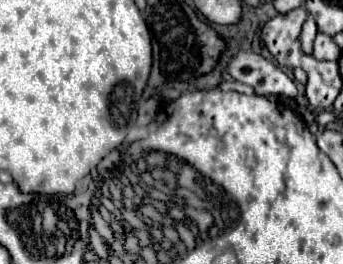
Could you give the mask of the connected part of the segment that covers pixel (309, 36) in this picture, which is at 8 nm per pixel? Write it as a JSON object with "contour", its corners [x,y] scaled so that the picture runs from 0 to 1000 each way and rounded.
{"contour":[[[901,61],[895,83],[889,83],[889,98],[883,98],[883,121],[878,121],[878,174],[883,174],[883,197],[901,197],[901,205],[907,205],[918,129],[924,129],[924,91],[918,91],[918,76]]]}

